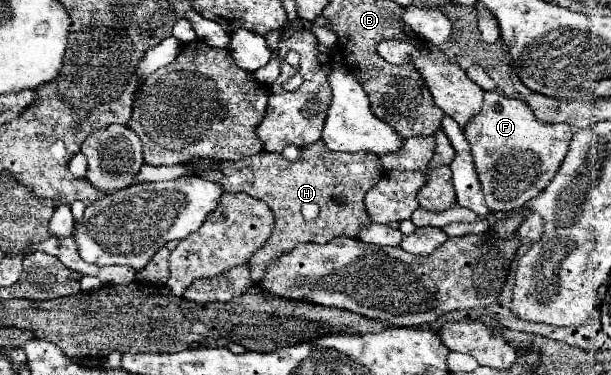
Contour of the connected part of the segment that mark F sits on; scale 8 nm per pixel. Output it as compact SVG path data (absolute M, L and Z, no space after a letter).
M497 91L483 93L483 109L463 127L471 145L475 169L491 211L513 211L537 197L561 167L573 129L569 125L537 125L531 109L519 99L507 99Z

